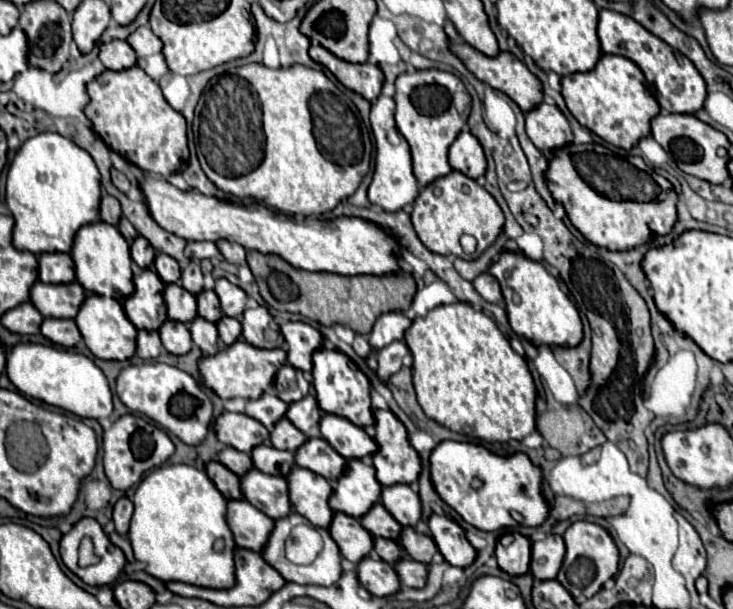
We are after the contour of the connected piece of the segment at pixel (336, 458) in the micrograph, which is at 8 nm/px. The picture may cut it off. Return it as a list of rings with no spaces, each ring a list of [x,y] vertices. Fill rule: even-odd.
[[[309,437],[297,451],[295,451],[295,465],[305,467],[327,481],[337,481],[337,477],[345,469],[345,459],[321,437]]]

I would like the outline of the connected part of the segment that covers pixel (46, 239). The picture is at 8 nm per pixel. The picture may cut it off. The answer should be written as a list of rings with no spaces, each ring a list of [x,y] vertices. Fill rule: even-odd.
[[[49,131],[27,139],[19,147],[15,157],[11,159],[9,171],[7,171],[5,201],[15,219],[13,237],[11,237],[13,247],[31,251],[35,255],[47,253],[47,251],[49,253],[51,251],[69,253],[69,249],[73,247],[73,233],[77,233],[77,229],[81,225],[89,225],[99,219],[99,201],[101,201],[99,179],[101,179],[101,175],[97,171],[95,161],[91,159],[91,155],[87,151],[83,151],[81,147],[77,147],[71,139],[61,137],[59,133],[49,133]]]

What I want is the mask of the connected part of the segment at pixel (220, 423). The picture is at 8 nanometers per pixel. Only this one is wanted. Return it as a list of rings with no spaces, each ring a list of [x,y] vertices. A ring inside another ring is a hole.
[[[223,411],[215,419],[215,435],[223,445],[235,447],[243,453],[249,453],[253,447],[261,445],[269,439],[269,431],[259,423],[253,421],[253,417],[243,413],[229,413]]]

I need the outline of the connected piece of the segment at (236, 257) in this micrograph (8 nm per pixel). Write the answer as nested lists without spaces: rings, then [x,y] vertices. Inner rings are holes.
[[[221,239],[221,241],[217,241],[217,247],[219,247],[221,255],[227,259],[227,263],[233,263],[233,265],[241,265],[241,263],[245,263],[247,251],[245,251],[241,245],[237,245],[237,243],[229,243],[229,241]]]

